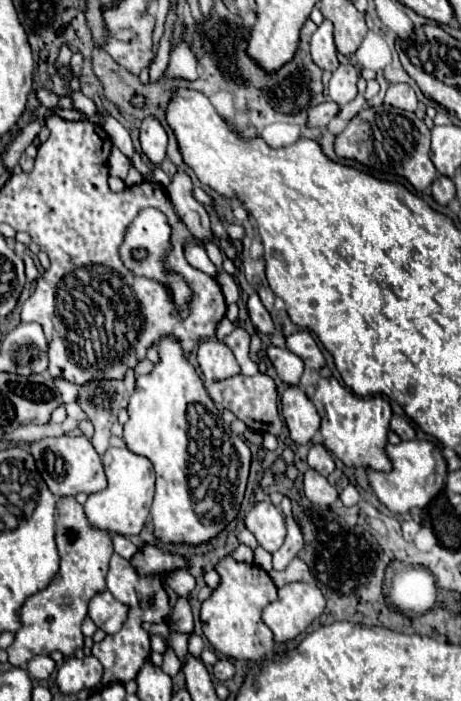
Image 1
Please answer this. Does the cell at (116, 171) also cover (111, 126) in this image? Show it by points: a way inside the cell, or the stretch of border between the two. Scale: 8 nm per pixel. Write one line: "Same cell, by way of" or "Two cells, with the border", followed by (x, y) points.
Two cells, with the border (114, 146), (117, 147), (117, 149), (119, 149), (119, 151), (121, 151), (123, 155), (126, 155), (129, 158), (130, 162)

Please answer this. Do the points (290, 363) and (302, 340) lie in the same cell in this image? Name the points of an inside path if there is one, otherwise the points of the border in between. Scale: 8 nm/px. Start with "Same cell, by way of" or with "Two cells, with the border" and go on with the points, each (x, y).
Two cells, with the border (286, 348), (289, 348), (297, 357), (303, 360), (304, 371), (299, 381), (299, 386)

